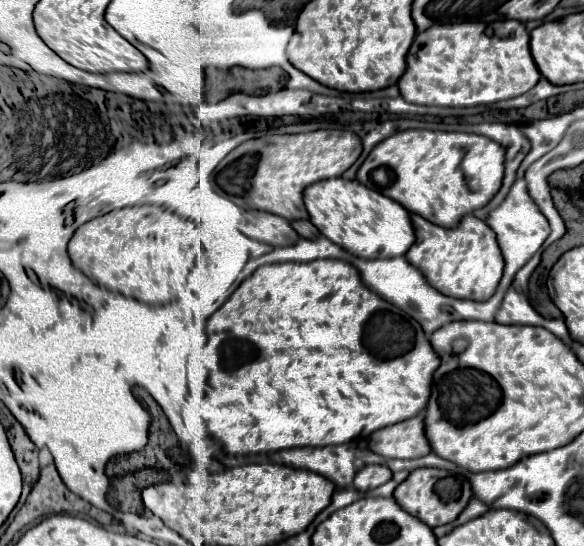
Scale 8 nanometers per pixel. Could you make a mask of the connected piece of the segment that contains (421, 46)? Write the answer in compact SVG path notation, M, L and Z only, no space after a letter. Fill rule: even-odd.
M508 18L496 22L464 20L464 22L434 24L432 28L416 34L406 62L408 68L404 72L404 78L400 78L398 82L400 94L404 86L404 100L408 100L410 104L424 104L424 106L494 104L528 92L540 80L536 62L530 56L530 32L522 22Z

